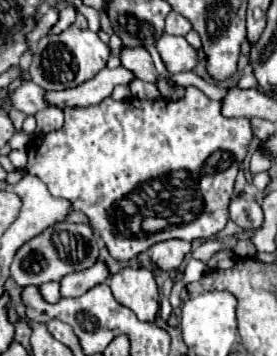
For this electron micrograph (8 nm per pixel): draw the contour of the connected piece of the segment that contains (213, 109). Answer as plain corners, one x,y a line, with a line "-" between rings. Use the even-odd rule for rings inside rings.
195,86
185,88
185,98
175,100
175,102
173,100
139,100
139,98
117,102
113,98
105,98
97,106
67,108
65,110
65,124
63,124
61,130
49,132
43,138
37,136
37,140
33,138
33,142
27,146
27,154
29,154
27,172
35,174
37,178
41,178
55,198
67,198
73,204
73,210
81,210
89,218
91,228
107,244
111,256
117,258
117,260
131,260
137,254
141,254
143,250
151,248
155,242
169,240
169,238
181,238
181,240
187,240
187,242
209,240
209,238
217,236
225,228
225,224
227,224
227,202
235,194
235,178
237,178
241,162
247,156
249,142
253,138
251,126
249,126
247,118
225,118
225,116
221,116
219,108
221,108
219,102
209,100

